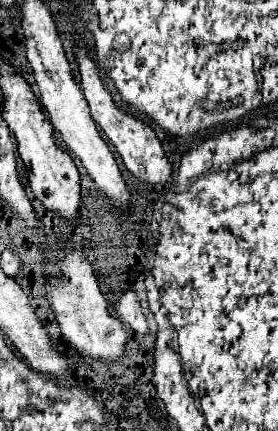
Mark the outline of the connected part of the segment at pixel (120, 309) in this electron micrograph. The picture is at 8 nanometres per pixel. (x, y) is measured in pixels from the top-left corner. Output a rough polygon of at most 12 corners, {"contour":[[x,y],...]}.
{"contour":[[132,290],[120,296],[116,316],[134,336],[148,334],[142,306]]}

